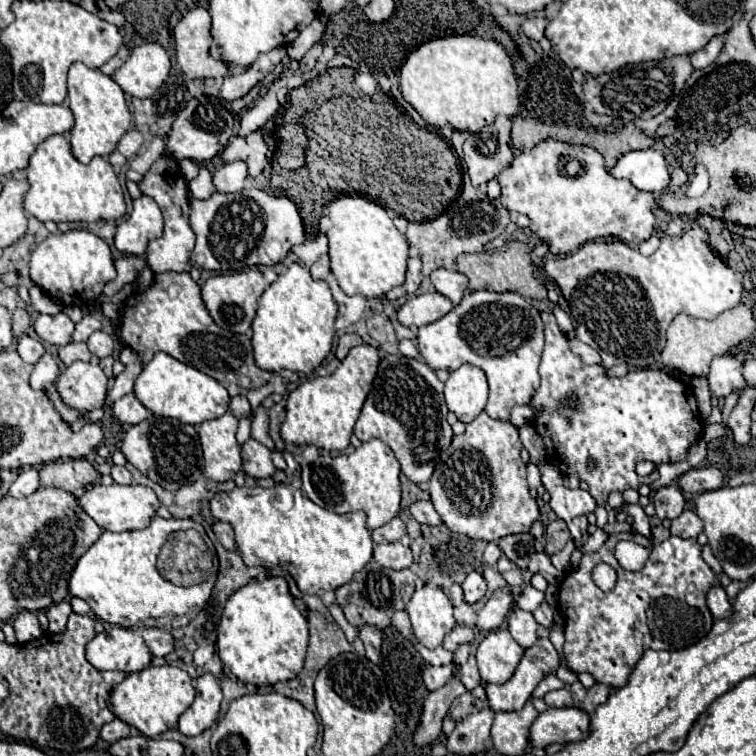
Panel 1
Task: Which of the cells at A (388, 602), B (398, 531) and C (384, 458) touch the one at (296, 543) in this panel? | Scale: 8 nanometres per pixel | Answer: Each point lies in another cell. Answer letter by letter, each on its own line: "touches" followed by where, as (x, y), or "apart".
A: touches (353, 577)
B: touches (372, 538)
C: touches (336, 512)

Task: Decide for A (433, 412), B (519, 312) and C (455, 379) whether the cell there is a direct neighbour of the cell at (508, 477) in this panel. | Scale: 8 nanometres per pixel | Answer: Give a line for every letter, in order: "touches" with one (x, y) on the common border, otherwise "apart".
A: touches (440, 457)
B: touches (496, 418)
C: touches (475, 417)

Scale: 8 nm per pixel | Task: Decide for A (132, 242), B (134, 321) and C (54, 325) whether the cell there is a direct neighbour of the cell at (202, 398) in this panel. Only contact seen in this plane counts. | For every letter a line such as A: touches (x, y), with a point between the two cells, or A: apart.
A: apart
B: touches (193, 368)
C: apart

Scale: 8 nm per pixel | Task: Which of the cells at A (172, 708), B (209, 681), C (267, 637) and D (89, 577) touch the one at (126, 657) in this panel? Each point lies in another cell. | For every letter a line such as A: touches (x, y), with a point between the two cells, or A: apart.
A: touches (139, 670)
B: apart
C: apart
D: touches (125, 626)

